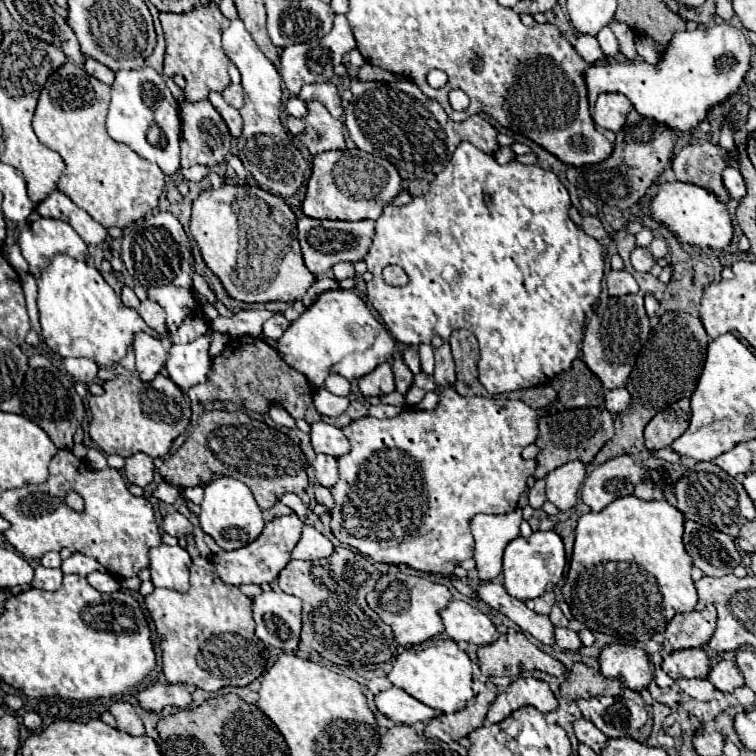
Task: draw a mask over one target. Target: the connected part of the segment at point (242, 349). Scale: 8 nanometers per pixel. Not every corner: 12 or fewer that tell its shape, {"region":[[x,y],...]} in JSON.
{"region":[[258,337],[230,339],[212,359],[200,405],[232,401],[254,413],[282,405],[322,419],[314,387]]}

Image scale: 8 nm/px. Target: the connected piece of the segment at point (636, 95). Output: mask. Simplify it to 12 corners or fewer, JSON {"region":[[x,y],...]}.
{"region":[[728,23],[680,31],[654,69],[588,65],[588,103],[626,95],[640,115],[692,131],[750,67]]}

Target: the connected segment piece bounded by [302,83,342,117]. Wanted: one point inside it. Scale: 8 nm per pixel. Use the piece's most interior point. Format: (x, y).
(328, 95)

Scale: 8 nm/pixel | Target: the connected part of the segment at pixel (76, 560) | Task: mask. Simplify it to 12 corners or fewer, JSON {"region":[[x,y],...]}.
{"region":[[72,553],[62,561],[64,573],[88,575],[102,571],[96,559]]}

